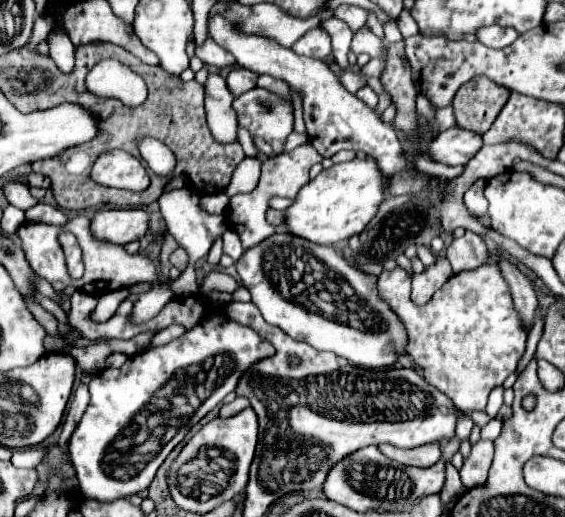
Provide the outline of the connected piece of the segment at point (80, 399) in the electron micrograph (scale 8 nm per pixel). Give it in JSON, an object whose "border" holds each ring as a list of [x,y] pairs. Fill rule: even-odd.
{"border":[[[80,384],[78,390],[74,392],[74,400],[70,404],[70,410],[68,410],[68,416],[64,420],[64,426],[62,426],[62,434],[60,434],[60,440],[58,440],[58,446],[66,452],[66,440],[70,440],[70,434],[74,432],[74,426],[78,424],[78,418],[82,418],[86,406],[88,406],[88,400],[90,400],[90,394],[88,394],[88,386]]]}

